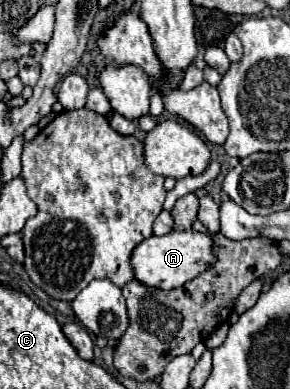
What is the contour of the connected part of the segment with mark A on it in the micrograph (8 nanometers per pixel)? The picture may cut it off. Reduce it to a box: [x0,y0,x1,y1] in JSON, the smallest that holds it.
[130,231,214,291]

